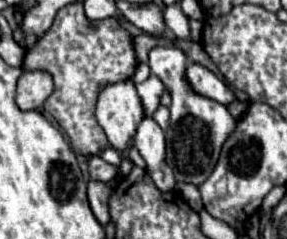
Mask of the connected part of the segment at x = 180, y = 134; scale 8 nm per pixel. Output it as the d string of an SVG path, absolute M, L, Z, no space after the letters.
M157 46L149 52L151 72L157 78L161 78L161 82L167 86L167 90L171 92L171 98L173 98L171 108L169 108L171 122L169 122L169 128L165 130L167 164L173 170L177 170L177 172L173 172L177 182L189 182L189 184L199 186L213 172L223 142L227 140L231 130L235 130L235 118L229 114L229 110L223 104L191 90L191 86L185 78L187 62L189 60L187 60L185 52L177 46Z

